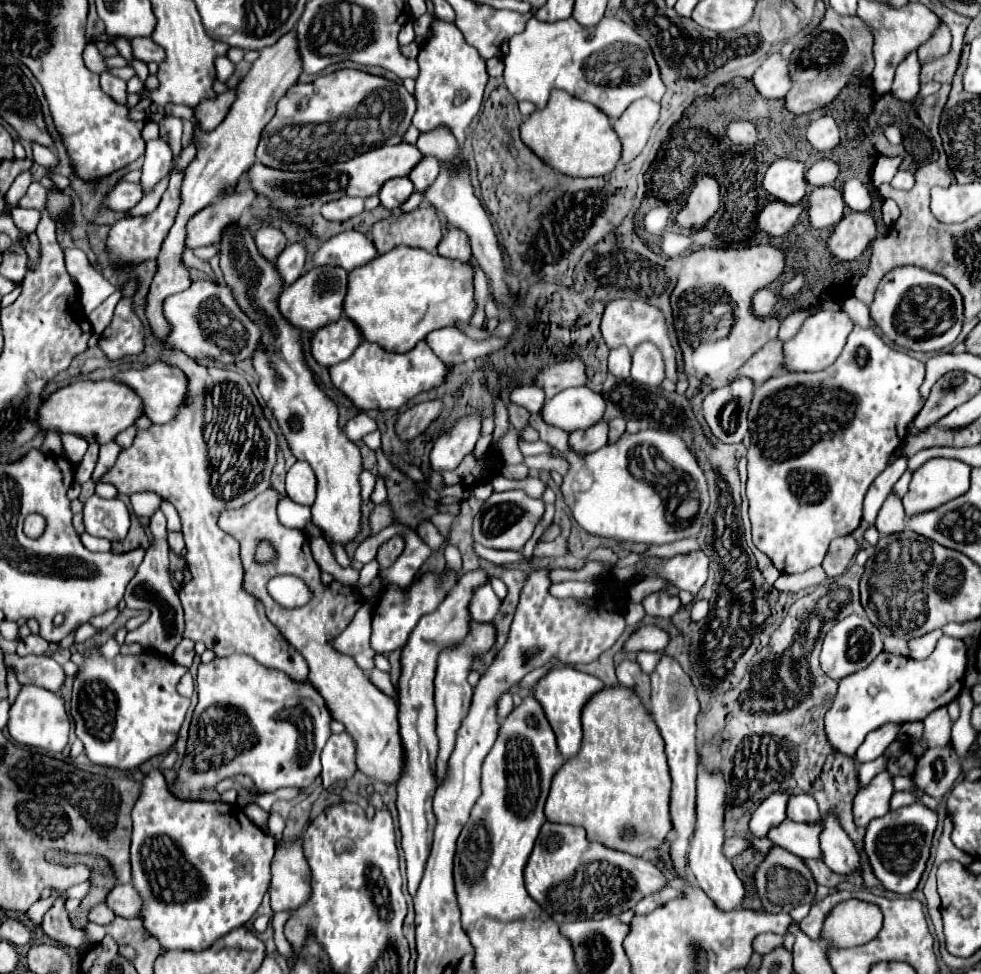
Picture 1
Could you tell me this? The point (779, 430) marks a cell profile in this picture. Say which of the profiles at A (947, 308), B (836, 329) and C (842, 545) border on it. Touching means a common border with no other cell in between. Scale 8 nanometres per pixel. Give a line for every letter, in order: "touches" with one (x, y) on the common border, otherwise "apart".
A: touches (892, 343)
B: touches (830, 364)
C: touches (830, 542)

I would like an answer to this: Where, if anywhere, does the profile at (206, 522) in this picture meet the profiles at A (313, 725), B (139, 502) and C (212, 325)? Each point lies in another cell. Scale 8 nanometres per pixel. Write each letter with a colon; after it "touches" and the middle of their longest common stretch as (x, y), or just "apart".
A: touches (263, 665)
B: touches (148, 490)
C: touches (182, 352)

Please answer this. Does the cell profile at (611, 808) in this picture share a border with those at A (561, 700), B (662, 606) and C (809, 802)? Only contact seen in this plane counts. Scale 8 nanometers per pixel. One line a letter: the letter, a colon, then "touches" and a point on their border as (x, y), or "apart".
A: touches (582, 724)
B: apart
C: apart

